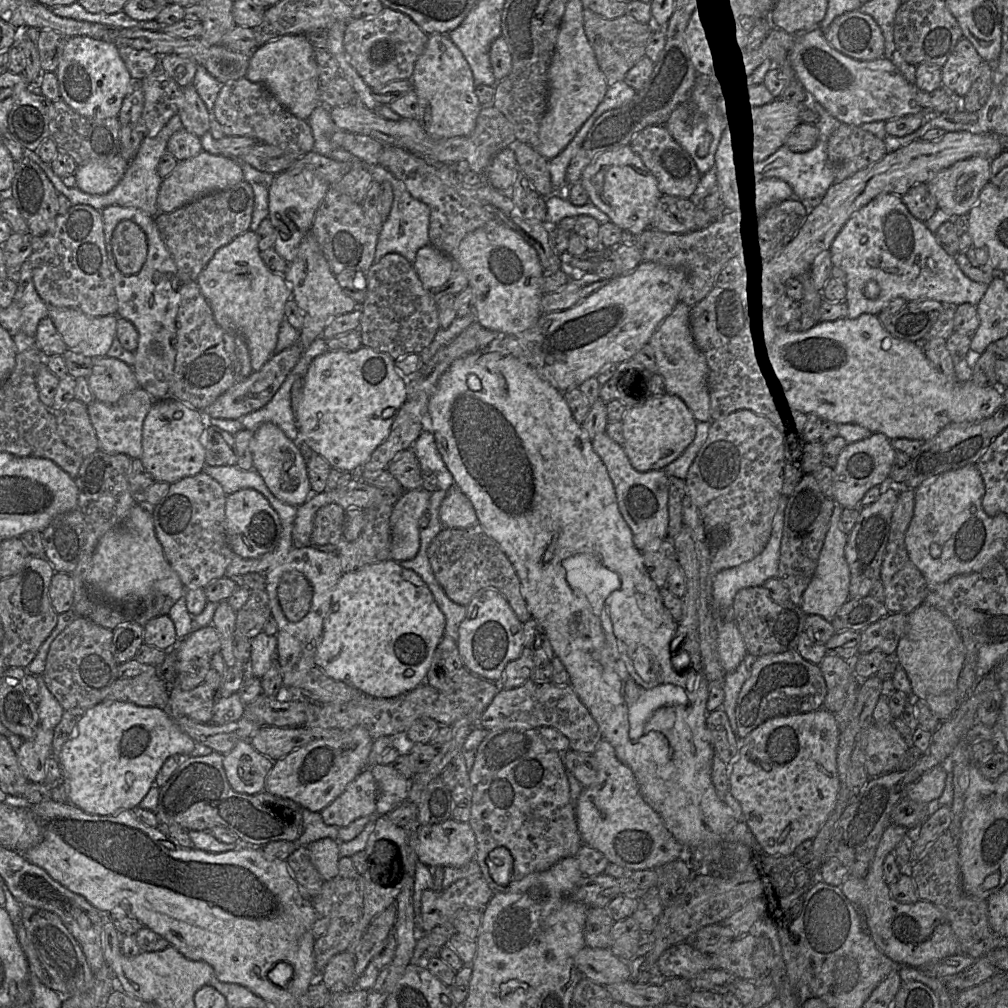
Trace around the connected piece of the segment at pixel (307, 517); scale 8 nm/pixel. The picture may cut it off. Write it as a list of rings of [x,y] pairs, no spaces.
[[[325,490],[321,493],[311,493],[308,500],[297,509],[297,515],[292,530],[295,548],[312,546],[310,536],[316,512],[323,506],[334,503],[335,490]]]

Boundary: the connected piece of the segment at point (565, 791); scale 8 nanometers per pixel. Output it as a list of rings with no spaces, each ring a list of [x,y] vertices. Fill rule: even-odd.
[[[501,728],[488,731],[476,750],[470,771],[472,807],[469,824],[476,836],[475,859],[481,874],[493,892],[505,892],[507,886],[496,884],[489,873],[487,857],[497,847],[507,848],[513,856],[511,881],[519,881],[528,874],[548,870],[564,858],[576,856],[582,845],[570,796],[568,771],[563,753],[549,749],[535,728]]]

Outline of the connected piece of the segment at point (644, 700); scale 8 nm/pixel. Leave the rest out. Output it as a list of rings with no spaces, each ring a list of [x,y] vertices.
[[[661,684],[650,690],[645,690],[641,686],[638,685],[639,689],[639,697],[633,704],[629,705],[629,713],[628,717],[632,722],[629,722],[629,734],[631,730],[639,731],[644,730],[645,718],[648,721],[648,714],[651,712],[658,710],[663,707],[676,707],[678,705],[684,705],[687,702],[687,693],[686,691],[673,684]]]

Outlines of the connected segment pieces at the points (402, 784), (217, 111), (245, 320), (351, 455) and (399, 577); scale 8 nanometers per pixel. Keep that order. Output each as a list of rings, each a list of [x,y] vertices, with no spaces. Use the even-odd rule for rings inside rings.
[[[377,764],[369,770],[378,786],[378,816],[390,814],[408,800],[408,781],[392,765]]]
[[[246,77],[222,86],[214,103],[213,119],[221,125],[225,136],[253,138],[259,143],[292,153],[297,158],[314,151],[314,138],[308,123],[288,112],[266,87]]]
[[[247,231],[218,249],[199,274],[197,283],[216,323],[244,339],[252,370],[259,371],[274,354],[280,325],[285,319],[284,307],[292,298],[292,291],[284,276],[272,273],[265,265],[257,234]]]
[[[361,346],[356,351],[330,351],[316,357],[310,364],[308,371],[304,377],[304,387],[301,401],[299,403],[295,421],[299,432],[303,435],[304,440],[313,450],[313,452],[327,461],[327,463],[341,472],[351,472],[360,470],[364,463],[370,458],[374,450],[387,438],[390,428],[396,419],[397,412],[407,400],[406,384],[401,378],[401,374],[396,370],[395,360],[386,353],[378,352],[373,348]]]
[[[393,559],[365,565],[343,573],[332,593],[330,609],[315,654],[315,666],[327,676],[341,681],[374,698],[394,698],[423,683],[432,657],[444,636],[445,616],[433,594],[413,570],[401,567]]]

